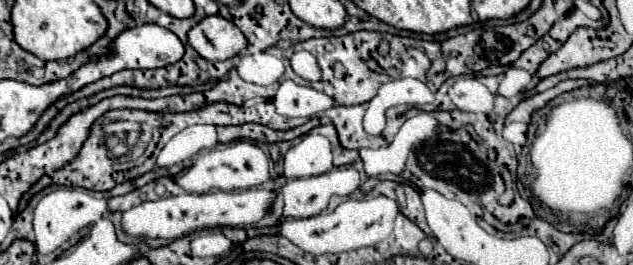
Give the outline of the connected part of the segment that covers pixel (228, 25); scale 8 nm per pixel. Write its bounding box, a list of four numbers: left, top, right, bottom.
[189,16,247,60]

